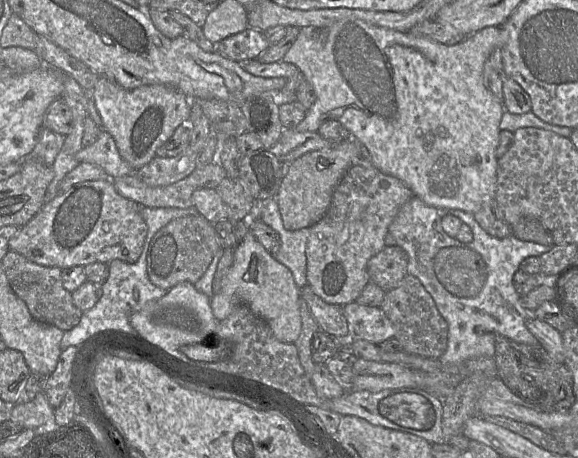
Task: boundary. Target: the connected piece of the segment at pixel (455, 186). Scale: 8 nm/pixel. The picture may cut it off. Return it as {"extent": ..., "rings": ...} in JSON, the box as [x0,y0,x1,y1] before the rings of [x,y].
{"extent":[283,18,508,214],"rings":[[[344,18],[326,27],[308,26],[300,28],[294,44],[286,52],[283,62],[292,63],[300,70],[302,79],[306,79],[314,88],[316,99],[302,122],[295,130],[299,132],[317,132],[327,120],[339,121],[350,133],[350,138],[364,146],[369,153],[373,166],[380,172],[402,181],[414,195],[424,203],[435,208],[459,209],[474,214],[483,201],[495,197],[497,181],[496,149],[499,144],[500,121],[504,106],[485,87],[483,68],[490,53],[496,48],[502,48],[508,39],[504,26],[488,26],[466,36],[456,44],[442,44],[425,38],[415,37],[408,31],[398,31],[367,23],[356,18]]]}

